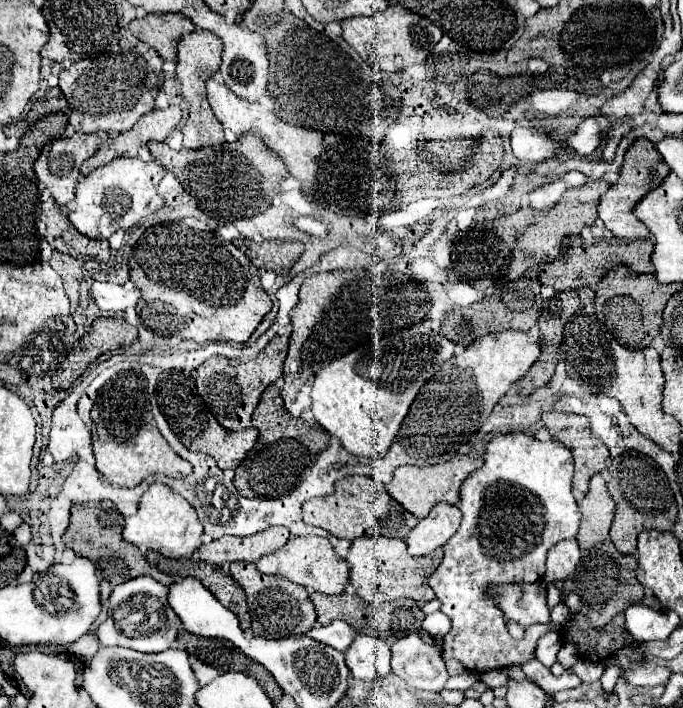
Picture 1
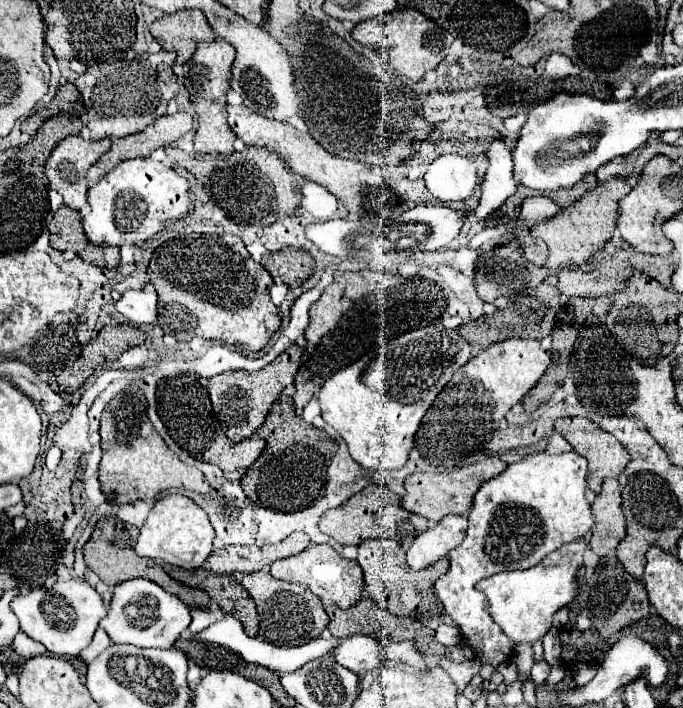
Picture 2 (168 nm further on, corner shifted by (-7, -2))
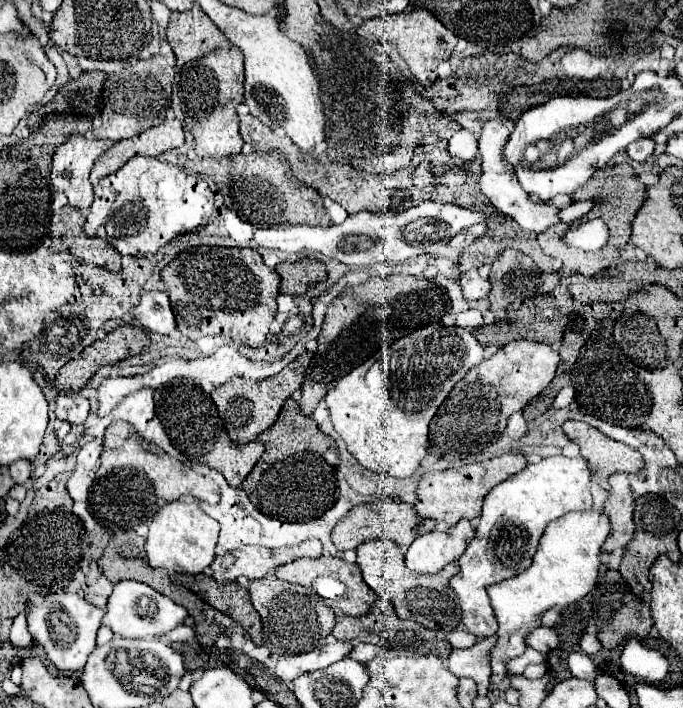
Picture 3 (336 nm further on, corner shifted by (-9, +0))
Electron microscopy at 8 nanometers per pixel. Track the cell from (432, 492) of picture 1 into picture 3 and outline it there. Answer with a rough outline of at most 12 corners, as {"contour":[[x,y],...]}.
{"contour":[[522,454],[426,472],[414,508],[454,526],[524,470]]}

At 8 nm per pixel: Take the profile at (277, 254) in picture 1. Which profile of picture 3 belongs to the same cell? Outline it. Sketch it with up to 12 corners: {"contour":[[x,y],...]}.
{"contour":[[320,260],[280,264],[280,292],[300,296],[328,278]]}

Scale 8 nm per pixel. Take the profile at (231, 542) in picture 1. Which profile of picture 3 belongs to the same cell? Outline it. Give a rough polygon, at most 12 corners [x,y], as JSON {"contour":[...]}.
{"contour":[[322,542],[240,546],[216,554],[214,578],[260,580],[296,558],[316,558]]}

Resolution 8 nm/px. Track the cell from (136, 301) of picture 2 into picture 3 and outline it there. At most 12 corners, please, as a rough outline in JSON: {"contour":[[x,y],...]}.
{"contour":[[146,292],[134,308],[138,324],[156,334],[176,330],[166,292]]}

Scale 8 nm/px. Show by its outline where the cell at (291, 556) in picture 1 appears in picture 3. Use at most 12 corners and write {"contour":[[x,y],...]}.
{"contour":[[340,558],[294,560],[276,578],[314,590],[336,612],[362,616],[376,594]]}

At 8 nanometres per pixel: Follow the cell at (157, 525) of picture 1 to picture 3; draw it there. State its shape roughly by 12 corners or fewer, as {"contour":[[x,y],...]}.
{"contour":[[198,502],[160,508],[148,562],[184,574],[216,558],[220,524]]}

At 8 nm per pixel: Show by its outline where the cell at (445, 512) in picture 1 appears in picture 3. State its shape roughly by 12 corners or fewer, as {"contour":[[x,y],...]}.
{"contour":[[468,520],[428,532],[408,546],[412,572],[436,574],[464,554],[476,528]]}

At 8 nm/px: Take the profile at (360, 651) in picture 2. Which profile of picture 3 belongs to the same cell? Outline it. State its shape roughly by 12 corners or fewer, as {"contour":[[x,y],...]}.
{"contour":[[326,644],[278,658],[276,676],[292,682],[304,672],[346,658],[352,644]]}

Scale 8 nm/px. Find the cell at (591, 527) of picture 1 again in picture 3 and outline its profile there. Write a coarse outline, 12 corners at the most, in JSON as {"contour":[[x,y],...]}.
{"contour":[[624,474],[610,476],[604,512],[612,532],[602,550],[634,536],[634,496]]}

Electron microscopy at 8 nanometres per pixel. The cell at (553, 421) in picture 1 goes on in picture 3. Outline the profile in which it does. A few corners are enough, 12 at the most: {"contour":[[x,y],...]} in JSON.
{"contour":[[564,422],[566,436],[600,486],[616,472],[644,468],[638,450],[586,422]]}

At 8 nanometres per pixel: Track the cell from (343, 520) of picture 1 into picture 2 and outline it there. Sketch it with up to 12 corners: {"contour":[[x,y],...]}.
{"contour":[[380,484],[326,510],[320,532],[340,544],[410,544],[428,520]]}

